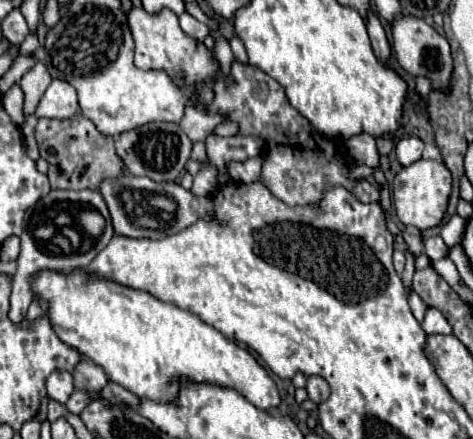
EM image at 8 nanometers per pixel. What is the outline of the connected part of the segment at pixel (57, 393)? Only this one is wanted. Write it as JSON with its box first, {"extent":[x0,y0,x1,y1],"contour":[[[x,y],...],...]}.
{"extent":[46,371,74,405],"contour":[[[54,371],[48,377],[46,387],[48,387],[48,397],[52,397],[54,401],[64,405],[70,399],[70,395],[74,393],[74,379],[68,371]]]}

